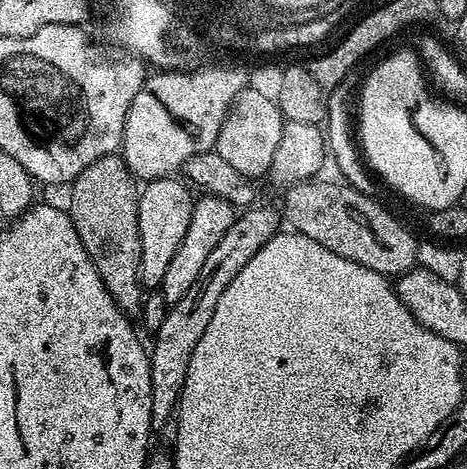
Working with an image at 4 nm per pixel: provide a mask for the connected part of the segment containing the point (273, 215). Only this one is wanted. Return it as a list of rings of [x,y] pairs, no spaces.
[[[250,207],[234,216],[231,227],[227,227],[227,235],[219,239],[218,245],[211,250],[211,255],[203,262],[203,268],[187,295],[179,299],[179,303],[168,306],[164,311],[165,318],[157,329],[157,338],[153,341],[153,349],[149,353],[151,371],[151,415],[154,422],[161,423],[174,416],[177,402],[181,399],[181,388],[187,379],[187,367],[191,363],[191,355],[195,355],[195,347],[199,339],[203,339],[203,331],[207,331],[207,323],[211,323],[211,315],[215,315],[215,303],[219,303],[223,291],[227,291],[227,283],[247,267],[247,263],[279,231],[279,213],[276,208],[257,209]]]

